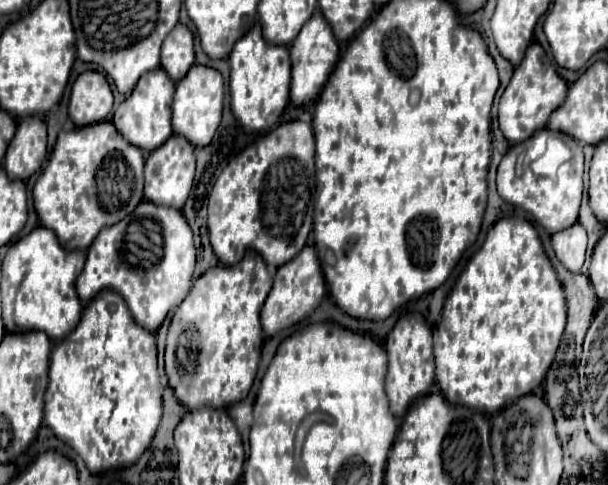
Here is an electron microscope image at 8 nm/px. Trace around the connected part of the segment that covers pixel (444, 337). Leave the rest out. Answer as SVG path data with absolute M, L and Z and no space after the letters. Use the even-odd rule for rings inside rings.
M500 218L490 228L490 232L486 234L486 240L484 240L482 248L472 256L470 264L464 268L464 272L460 274L456 286L448 294L448 298L444 302L442 318L440 318L440 322L438 322L436 330L434 330L436 380L438 380L438 386L440 386L442 394L444 394L444 398L450 404L462 404L462 406L468 406L468 408L474 408L474 410L492 414L492 412L504 408L506 404L510 404L512 400L516 400L518 396L536 390L536 386L544 380L546 370L554 362L554 354L556 354L556 348L560 344L560 338L562 338L562 332L564 332L564 324L566 324L566 298L564 298L564 292L562 292L562 284L558 284L556 272L554 272L554 268L552 268L552 264L550 264L550 260L548 260L548 256L546 256L546 252L542 248L542 242L538 238L538 232L524 218L520 218L520 220L518 218Z

